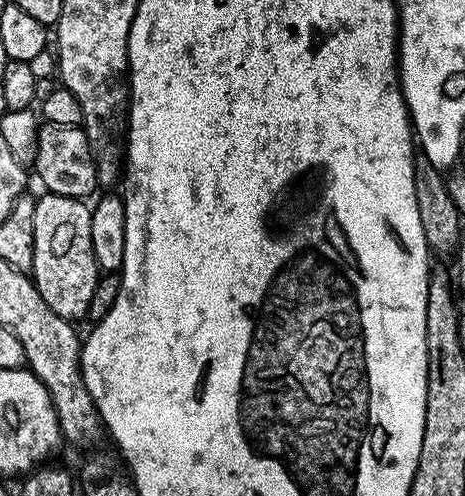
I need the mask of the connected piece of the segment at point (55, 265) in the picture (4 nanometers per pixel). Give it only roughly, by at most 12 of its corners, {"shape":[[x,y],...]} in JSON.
{"shape":[[36,200],[32,280],[78,323],[100,270],[91,206]]}

